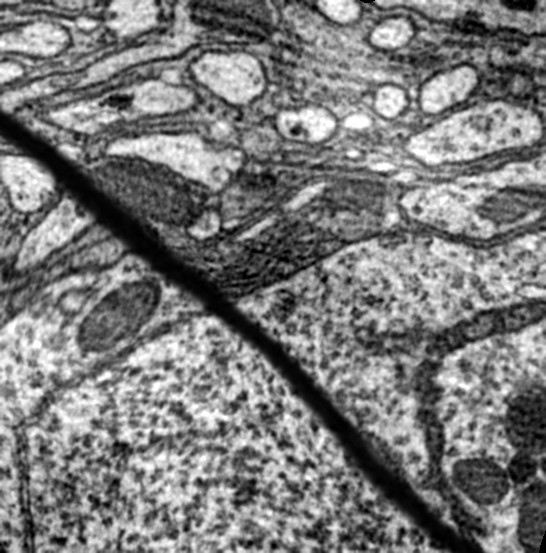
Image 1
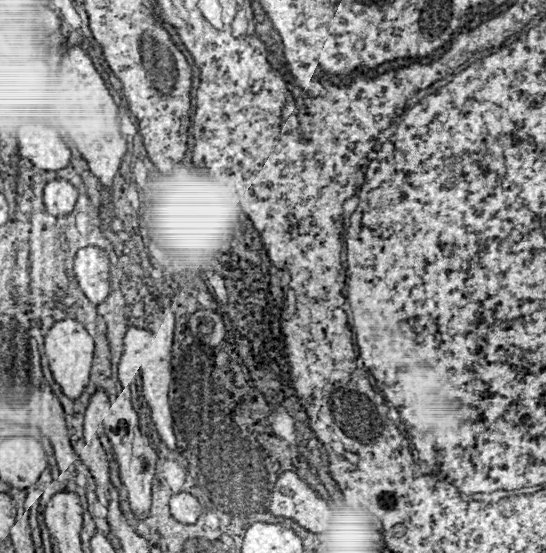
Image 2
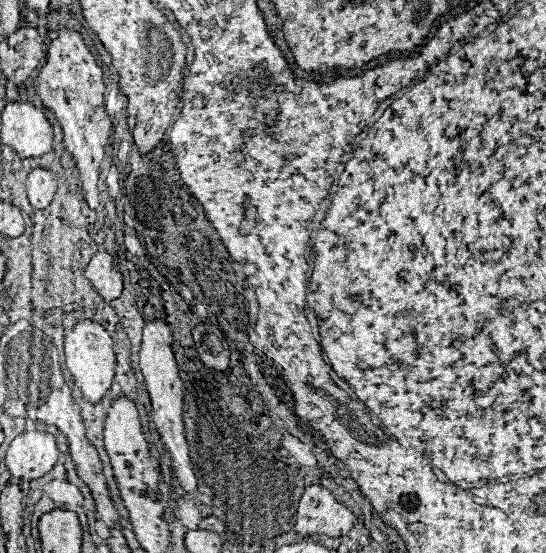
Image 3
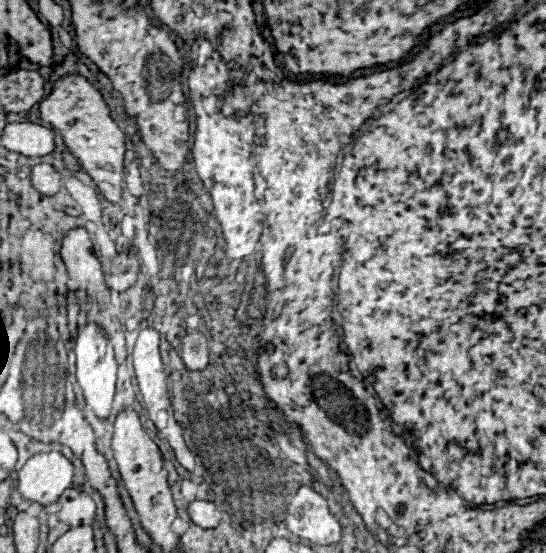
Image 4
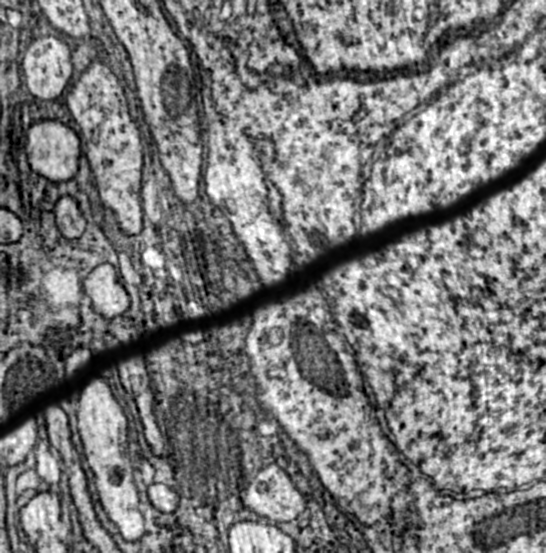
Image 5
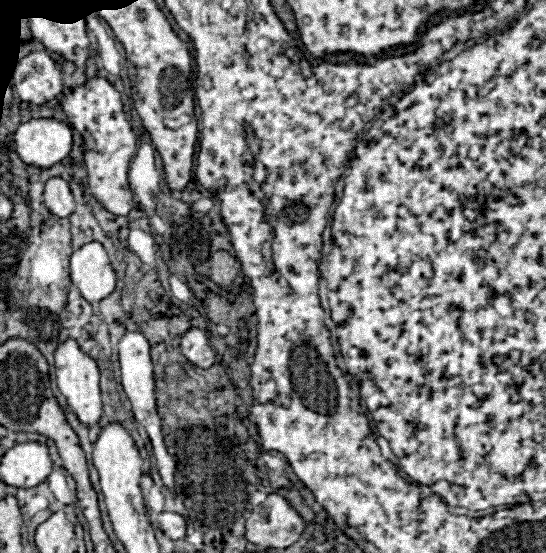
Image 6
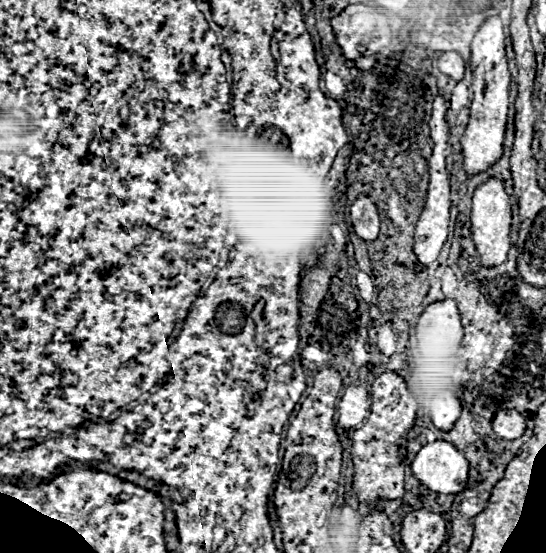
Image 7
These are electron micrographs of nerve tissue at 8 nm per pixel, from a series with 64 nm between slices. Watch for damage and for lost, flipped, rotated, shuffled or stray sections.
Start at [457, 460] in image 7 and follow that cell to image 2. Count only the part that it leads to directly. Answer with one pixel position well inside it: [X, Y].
[40, 144]

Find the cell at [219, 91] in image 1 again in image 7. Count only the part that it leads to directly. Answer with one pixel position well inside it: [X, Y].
[490, 226]

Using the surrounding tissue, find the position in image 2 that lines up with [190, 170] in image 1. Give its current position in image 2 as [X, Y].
[165, 346]

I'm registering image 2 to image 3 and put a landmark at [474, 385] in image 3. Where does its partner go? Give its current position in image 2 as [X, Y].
[490, 384]

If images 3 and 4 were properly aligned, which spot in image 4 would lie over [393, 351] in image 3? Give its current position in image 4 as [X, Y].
[414, 334]

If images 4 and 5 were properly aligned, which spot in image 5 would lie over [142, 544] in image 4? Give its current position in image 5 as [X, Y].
[105, 521]

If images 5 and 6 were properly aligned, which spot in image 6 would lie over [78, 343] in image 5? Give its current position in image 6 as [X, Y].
[64, 324]

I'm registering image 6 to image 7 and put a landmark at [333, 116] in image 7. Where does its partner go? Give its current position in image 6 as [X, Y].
[266, 436]

